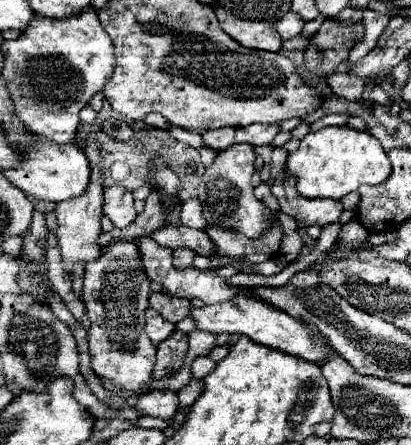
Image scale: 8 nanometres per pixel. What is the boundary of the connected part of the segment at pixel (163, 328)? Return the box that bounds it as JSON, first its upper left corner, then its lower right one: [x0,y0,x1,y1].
[146,307,174,345]

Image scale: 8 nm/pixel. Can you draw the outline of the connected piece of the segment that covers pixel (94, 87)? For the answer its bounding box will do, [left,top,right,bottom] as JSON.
[2,9,116,145]

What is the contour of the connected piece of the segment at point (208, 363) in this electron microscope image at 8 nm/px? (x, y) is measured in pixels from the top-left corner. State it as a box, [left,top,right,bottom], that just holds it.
[190,355,216,381]

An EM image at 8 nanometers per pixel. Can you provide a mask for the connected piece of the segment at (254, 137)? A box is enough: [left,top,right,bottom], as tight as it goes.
[236,123,278,145]

